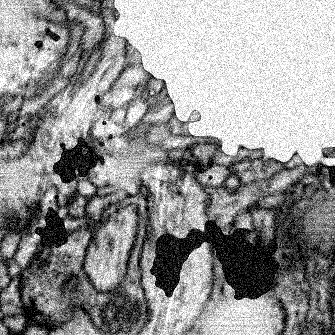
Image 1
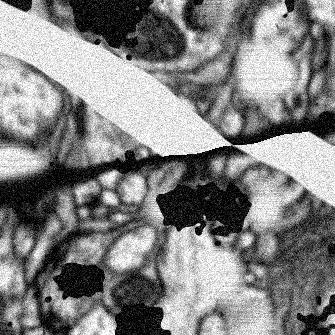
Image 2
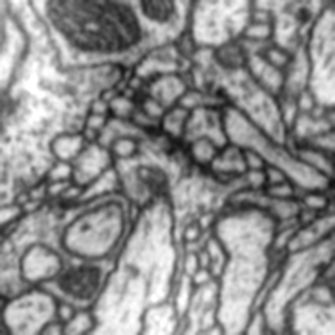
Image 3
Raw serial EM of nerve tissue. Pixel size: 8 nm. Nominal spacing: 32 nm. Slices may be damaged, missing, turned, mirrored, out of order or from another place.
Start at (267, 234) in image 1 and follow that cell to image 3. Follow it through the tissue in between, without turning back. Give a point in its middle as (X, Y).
(218, 256)

